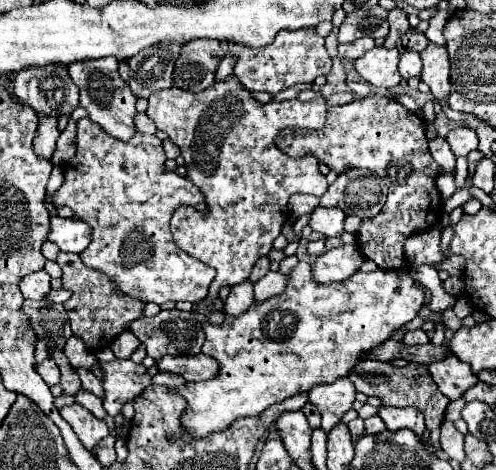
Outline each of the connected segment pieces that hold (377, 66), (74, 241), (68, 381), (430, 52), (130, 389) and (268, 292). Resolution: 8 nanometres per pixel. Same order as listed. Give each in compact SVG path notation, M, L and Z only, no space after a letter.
M371 49L369 53L365 53L355 61L355 71L369 85L391 89L401 81L397 63L399 63L397 49Z
M53 213L49 217L49 239L61 251L81 253L91 243L91 227L81 219L67 219Z
M59 347L51 349L51 356L60 370L60 384L64 394L75 394L81 387L81 382L76 371L71 367L69 360Z
M429 43L427 49L421 51L423 59L423 71L421 81L425 81L437 101L447 99L451 92L450 59L447 57L447 49Z
M115 359L111 363L99 363L103 371L103 405L109 415L117 415L121 407L143 393L143 389L151 383L147 369L133 361Z
M269 271L265 277L261 277L257 283L255 283L255 299L257 301L265 301L273 295L279 295L285 291L289 283L289 275L283 275L283 273L273 273Z

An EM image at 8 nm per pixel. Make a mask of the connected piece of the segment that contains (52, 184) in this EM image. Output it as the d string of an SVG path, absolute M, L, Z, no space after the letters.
M55 165L55 167L53 167L53 173L51 173L51 179L49 179L49 183L47 183L47 195L49 195L51 203L53 203L53 195L55 195L55 191L63 185L61 181L63 181L63 169L61 169L59 165Z

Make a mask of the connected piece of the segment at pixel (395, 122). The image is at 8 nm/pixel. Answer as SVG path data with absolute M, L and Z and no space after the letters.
M369 95L369 97L357 99L353 103L333 107L327 111L327 123L323 129L319 129L315 133L283 131L277 137L277 145L283 153L287 153L291 157L311 153L319 161L323 161L325 165L335 169L337 173L343 173L345 169L353 169L353 167L365 167L365 169L377 173L379 177L389 177L389 195L387 195L387 201L383 205L383 211L377 217L363 219L359 235L357 235L359 249L363 251L363 255L367 259L375 261L379 269L405 267L403 241L409 235L413 235L415 231L423 231L423 229L439 223L439 219L441 219L441 197L439 197L439 191L435 187L435 177L441 173L441 169L437 167L437 163L433 161L433 157L429 153L429 145L425 139L425 121L419 119L409 109L405 109L403 105L399 105L395 99L381 97L381 95Z

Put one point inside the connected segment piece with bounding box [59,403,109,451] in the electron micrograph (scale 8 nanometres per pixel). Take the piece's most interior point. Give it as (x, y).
(89, 429)

